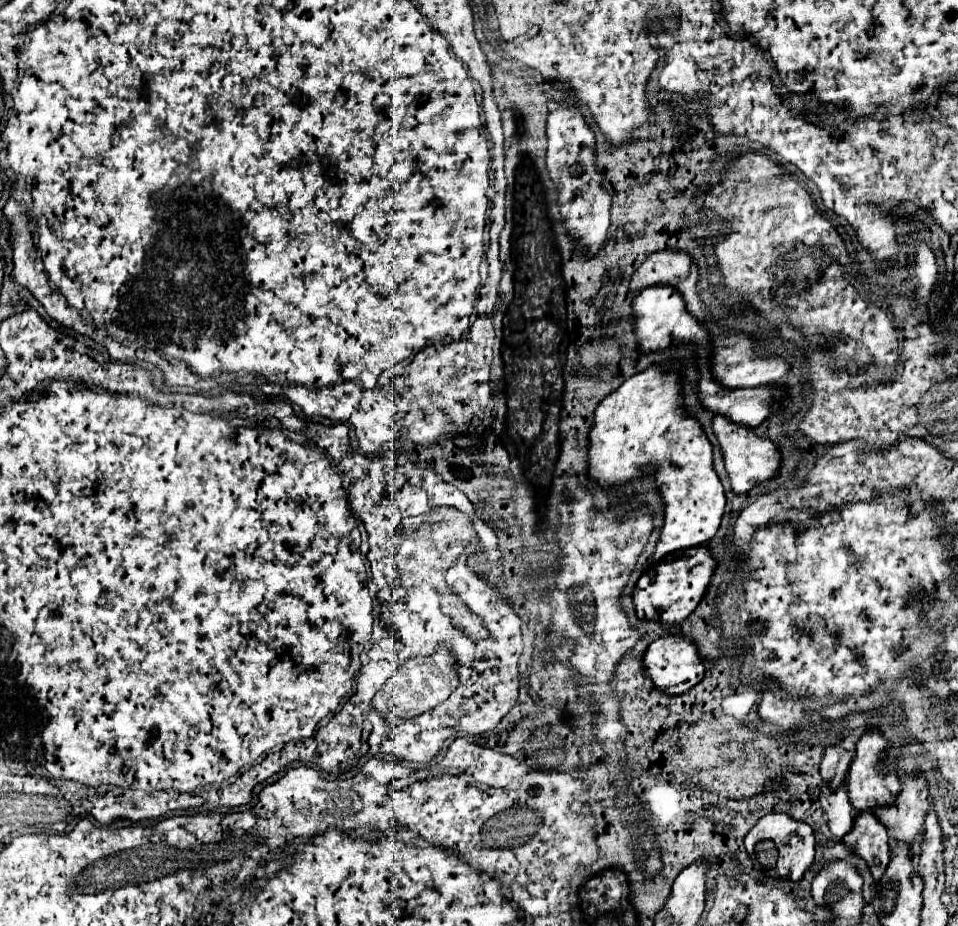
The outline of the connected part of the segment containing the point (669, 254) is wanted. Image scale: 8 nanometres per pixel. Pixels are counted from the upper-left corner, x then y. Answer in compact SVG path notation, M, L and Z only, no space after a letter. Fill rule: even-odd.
M668 247L646 257L646 261L634 271L630 289L640 291L648 285L672 285L682 293L688 311L700 319L700 297L696 283L698 265L686 251Z

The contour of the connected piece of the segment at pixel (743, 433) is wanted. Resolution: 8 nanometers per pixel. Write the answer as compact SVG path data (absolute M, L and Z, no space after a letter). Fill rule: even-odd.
M722 415L714 417L714 433L722 445L724 463L726 463L726 471L728 471L734 493L748 493L754 485L764 483L766 479L774 479L778 475L780 459L782 459L778 443L764 439L764 437L756 435L752 431L752 427L738 425L738 423L730 421L728 417L722 417Z

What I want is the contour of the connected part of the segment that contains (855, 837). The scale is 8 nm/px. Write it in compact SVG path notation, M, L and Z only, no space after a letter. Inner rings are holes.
M874 813L854 817L854 829L850 829L842 841L848 849L854 849L864 861L868 861L874 881L880 881L890 861L890 843L886 827L874 817Z

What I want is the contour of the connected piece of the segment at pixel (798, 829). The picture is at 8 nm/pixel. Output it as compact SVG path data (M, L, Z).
M770 813L764 815L746 835L744 843L746 843L746 851L754 857L756 853L756 845L760 841L774 841L776 849L778 849L778 861L774 863L774 867L768 869L768 875L780 875L786 877L790 881L800 881L802 875L806 873L806 869L812 865L814 861L814 831L810 825L806 825L804 821L794 821L790 815L786 813Z

